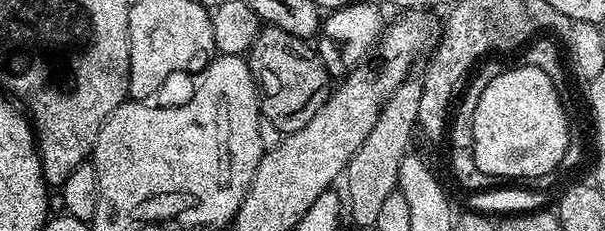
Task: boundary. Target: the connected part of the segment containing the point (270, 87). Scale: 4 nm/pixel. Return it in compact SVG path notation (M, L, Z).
M262 26L257 32L257 39L247 52L247 62L253 80L257 86L257 98L261 105L261 117L266 124L269 123L275 130L281 131L282 136L295 133L319 113L319 109L329 100L331 90L331 76L328 67L325 66L320 54L309 48L310 44L304 39L295 37L278 27Z

